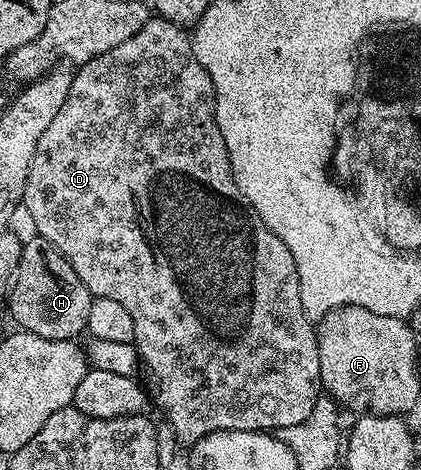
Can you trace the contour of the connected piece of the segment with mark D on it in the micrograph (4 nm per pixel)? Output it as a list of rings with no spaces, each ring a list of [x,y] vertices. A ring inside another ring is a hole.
[[[160,16],[150,17],[149,22],[143,24],[143,28],[139,28],[139,32],[135,32],[135,36],[131,36],[131,40],[123,40],[123,44],[119,44],[116,48],[111,48],[111,52],[103,52],[103,56],[95,56],[91,61],[82,62],[76,67],[73,74],[73,83],[67,92],[67,100],[63,100],[63,108],[59,108],[59,113],[55,115],[55,120],[51,120],[51,124],[47,127],[47,132],[43,132],[43,136],[39,136],[39,144],[35,148],[35,156],[31,160],[31,168],[27,172],[23,210],[29,213],[29,218],[33,221],[34,228],[37,229],[34,230],[36,237],[45,238],[51,244],[55,244],[55,248],[59,248],[59,252],[63,252],[63,256],[67,256],[71,268],[75,268],[75,272],[79,272],[79,280],[83,280],[83,284],[87,284],[87,288],[93,293],[94,298],[116,300],[118,304],[123,304],[123,308],[127,308],[127,312],[131,312],[131,320],[135,324],[133,342],[137,347],[138,355],[143,359],[144,365],[146,362],[154,376],[161,381],[161,387],[157,390],[157,398],[155,394],[156,405],[157,402],[161,405],[161,410],[165,413],[165,418],[169,421],[170,428],[186,444],[195,443],[203,436],[207,436],[211,432],[219,432],[220,430],[276,432],[281,429],[290,428],[291,425],[300,424],[303,420],[307,420],[307,416],[310,416],[317,398],[320,398],[323,394],[323,387],[321,385],[321,373],[319,372],[317,332],[314,323],[309,323],[312,322],[310,315],[306,314],[303,308],[299,272],[295,268],[295,256],[287,248],[287,244],[283,244],[283,240],[279,240],[279,236],[275,236],[275,232],[271,232],[271,228],[267,228],[267,224],[263,224],[263,220],[257,215],[253,205],[245,199],[243,192],[239,192],[239,188],[235,184],[233,173],[231,172],[231,164],[227,156],[227,144],[223,144],[223,132],[219,132],[217,97],[215,96],[215,88],[211,84],[211,76],[203,68],[203,64],[199,64],[199,60],[194,56],[190,35],[182,27]]]

